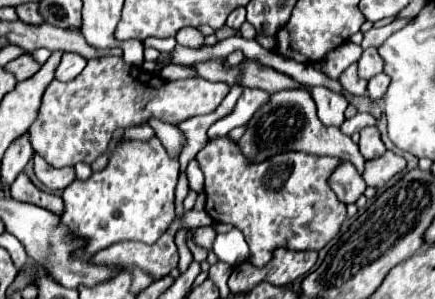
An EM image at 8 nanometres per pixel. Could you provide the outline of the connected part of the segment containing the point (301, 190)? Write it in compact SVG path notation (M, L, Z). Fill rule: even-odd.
M219 137L197 153L197 161L205 175L205 211L215 223L233 223L243 231L253 265L265 265L275 247L319 251L339 233L339 227L347 219L347 205L327 185L329 173L339 163L335 157L287 151L253 163L239 153L237 141Z

